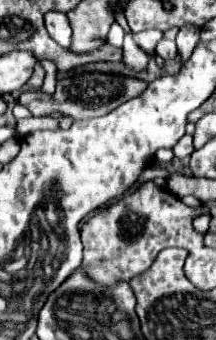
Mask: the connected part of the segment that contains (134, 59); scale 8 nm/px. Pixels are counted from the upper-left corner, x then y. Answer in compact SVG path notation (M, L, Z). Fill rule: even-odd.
M128 33L124 37L124 63L134 69L134 71L146 71L148 69L148 61L150 57L146 53L142 53L142 49L136 47L136 43L132 41L132 35Z

